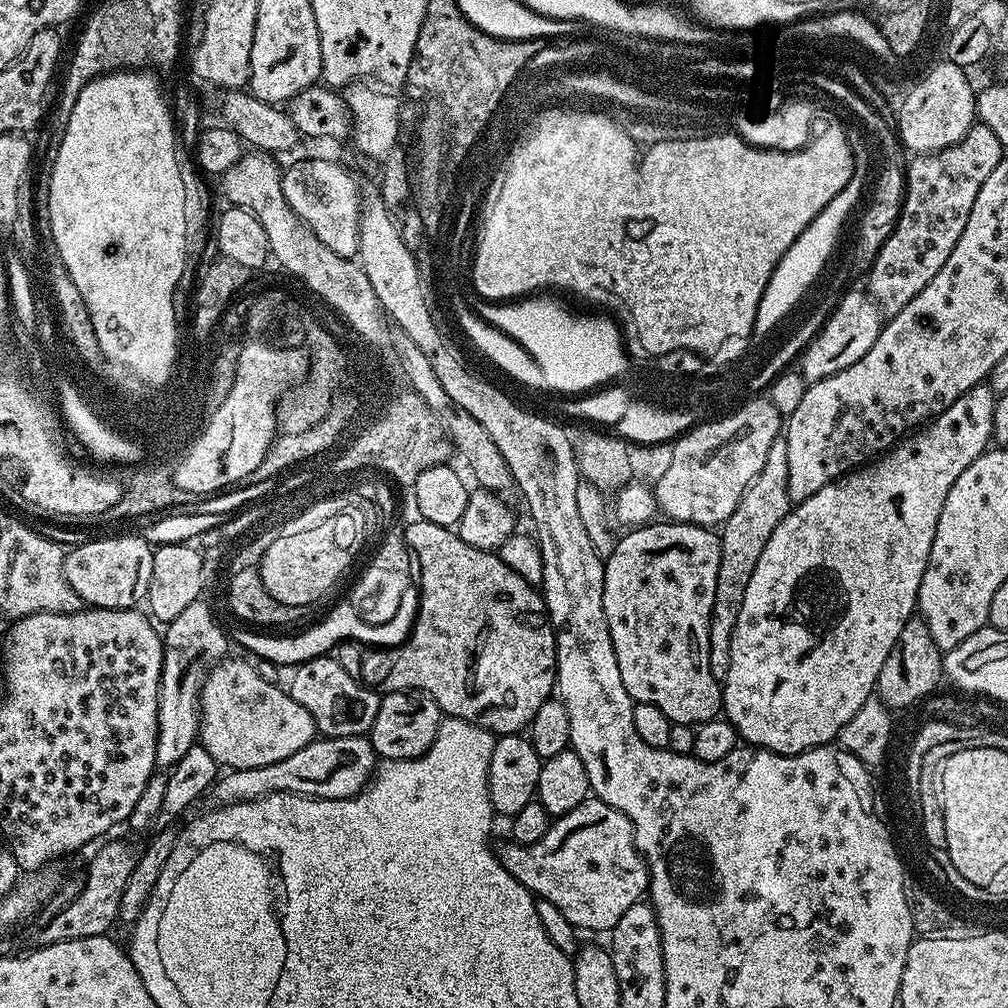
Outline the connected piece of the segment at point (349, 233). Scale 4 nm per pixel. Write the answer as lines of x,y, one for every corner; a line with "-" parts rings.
300,160
283,169
282,190
290,210
316,235
318,242
330,246
334,254
355,257
359,253
360,209
362,195
356,180
340,164
332,160

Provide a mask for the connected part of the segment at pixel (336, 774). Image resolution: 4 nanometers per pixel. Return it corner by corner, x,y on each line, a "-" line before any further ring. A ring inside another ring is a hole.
326,736
311,740
309,744
302,746
302,750
290,754
290,758
282,758
282,762
225,771
212,785
210,797
212,796
213,805
216,806
241,804
274,792
289,792
315,800
345,800
368,787
368,781
372,779
377,763
378,755
368,736

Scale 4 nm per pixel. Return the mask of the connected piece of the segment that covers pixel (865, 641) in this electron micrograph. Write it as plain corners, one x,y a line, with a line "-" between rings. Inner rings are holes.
987,383
974,385
945,412
929,420
907,438
901,439
879,458
822,486
818,494
810,494
810,498
795,505
788,511
786,518
782,518
778,526
774,526
774,534
770,534
770,542
766,542
761,556
758,557
758,566
754,566
754,574
750,574
746,598
742,598
742,610
738,610
738,622
734,622
734,638
730,638
730,670
722,682
723,715
734,725
737,737
745,745
764,748
783,756
821,748
823,744
833,743
839,737
842,726
846,726
846,722
854,718
862,702
872,697
879,671
882,670
887,655
894,648
907,620
917,611
918,590
922,586
922,574
930,558
930,546
934,542
938,518
942,514
942,506
946,506
946,494
950,494
950,486
958,482
958,474
962,474
962,470
966,470
966,466
970,466
970,462
974,462
983,452
989,451
993,443
997,399
997,393

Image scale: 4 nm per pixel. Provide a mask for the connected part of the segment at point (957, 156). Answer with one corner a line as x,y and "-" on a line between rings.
979,122
972,125
972,129
954,146
946,146
937,152
925,152
911,157
912,161
906,164
906,187
904,189
904,204
900,208
900,216
896,219
894,230
890,238
882,246
882,250
876,255
876,260
866,273
868,285
866,291
880,307
885,317
891,318
898,314
910,302
910,298
922,294
926,286
942,270
946,258
958,246
958,238
962,238
962,230
966,230
966,222
970,219
970,210
974,210
974,201
978,198
978,190
990,178
994,166
1006,155
1006,149
1002,142
998,142
994,130
990,126

